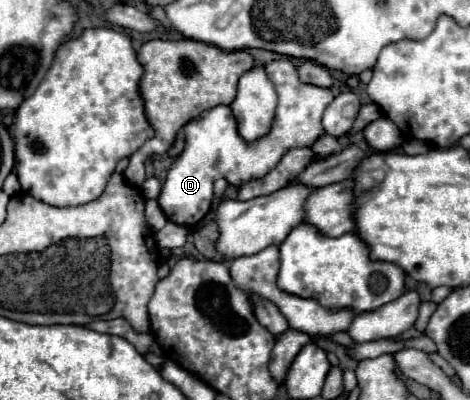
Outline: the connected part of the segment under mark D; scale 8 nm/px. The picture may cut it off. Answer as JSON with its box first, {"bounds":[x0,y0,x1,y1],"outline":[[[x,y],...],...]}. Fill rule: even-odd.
{"bounds":[159,60,335,226],"outline":[[[273,60],[265,66],[265,72],[269,78],[281,78],[277,114],[267,136],[253,144],[245,144],[237,132],[237,124],[229,106],[215,106],[183,128],[187,136],[185,150],[179,160],[169,166],[165,186],[159,196],[159,206],[171,222],[181,226],[199,224],[211,210],[213,182],[217,178],[225,178],[229,184],[239,186],[245,180],[265,176],[289,148],[311,146],[323,134],[321,116],[335,98],[335,92],[331,88],[319,88],[301,82],[297,68],[289,60]]]}

